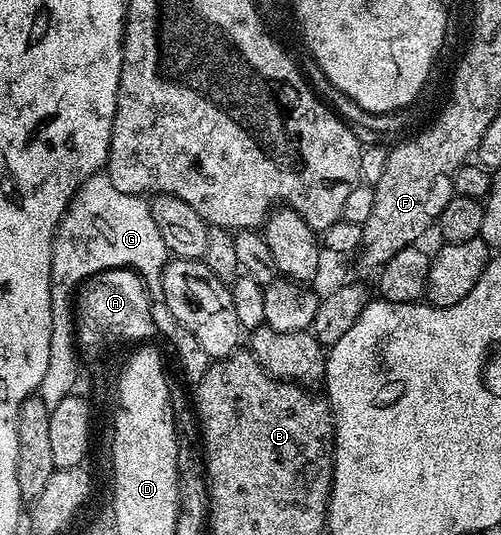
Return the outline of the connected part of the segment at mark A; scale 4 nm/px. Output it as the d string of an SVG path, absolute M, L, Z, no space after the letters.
M129 268L100 271L85 279L74 294L74 339L78 352L93 357L99 349L111 345L152 340L149 338L155 333L155 319L148 297L140 275Z

